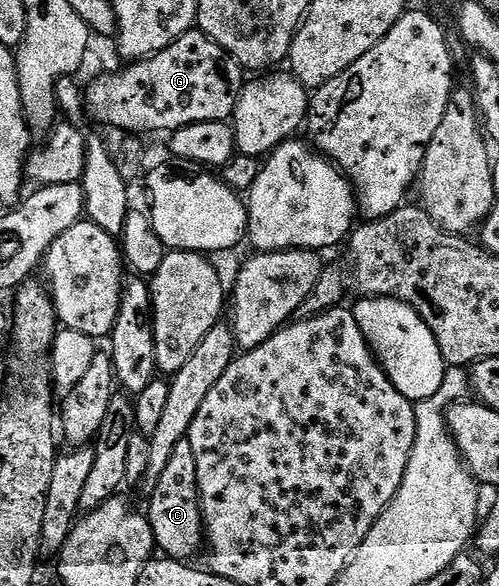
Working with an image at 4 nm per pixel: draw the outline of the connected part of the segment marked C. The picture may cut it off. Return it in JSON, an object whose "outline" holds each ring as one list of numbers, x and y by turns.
{"outline":[[190,438,177,441,177,445,173,445,173,457,169,457,169,465,161,469,154,482,151,504,145,508,145,514,153,529,156,548,168,559,194,560,194,555,199,550,204,550,205,532,203,506,199,500,197,485,197,457,193,457]]}

